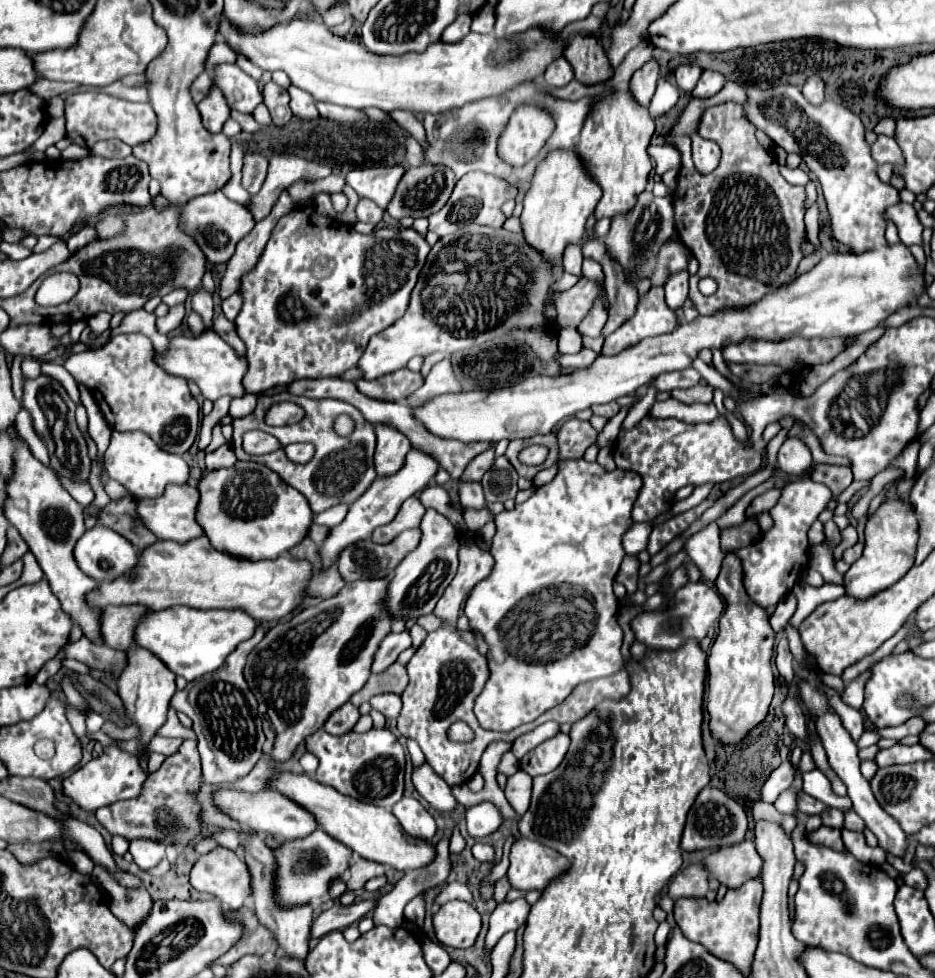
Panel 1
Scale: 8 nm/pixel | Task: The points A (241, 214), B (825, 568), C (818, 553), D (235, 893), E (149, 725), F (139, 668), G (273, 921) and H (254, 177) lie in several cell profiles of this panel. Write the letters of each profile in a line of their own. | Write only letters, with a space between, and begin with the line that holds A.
A
B C
D
E F
G
H

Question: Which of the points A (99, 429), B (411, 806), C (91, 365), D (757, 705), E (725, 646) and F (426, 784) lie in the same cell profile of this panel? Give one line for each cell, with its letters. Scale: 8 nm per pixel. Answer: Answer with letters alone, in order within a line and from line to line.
A
B
C
D E
F

